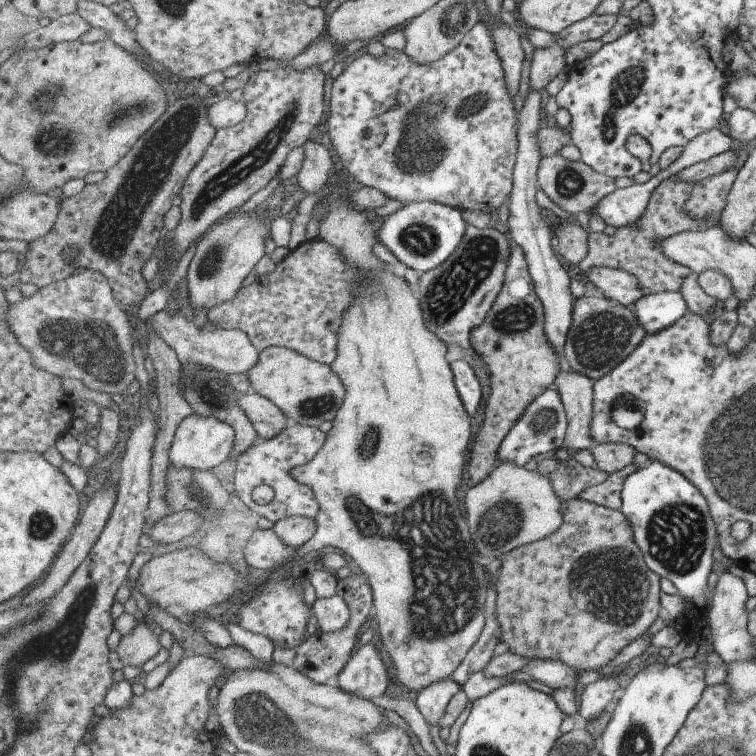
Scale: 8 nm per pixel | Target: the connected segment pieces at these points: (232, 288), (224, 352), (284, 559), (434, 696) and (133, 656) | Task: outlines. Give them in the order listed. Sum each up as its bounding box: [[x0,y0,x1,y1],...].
[[189,211,273,310],[149,309,261,374],[244,528,298,569],[417,677,464,737],[117,620,162,666]]

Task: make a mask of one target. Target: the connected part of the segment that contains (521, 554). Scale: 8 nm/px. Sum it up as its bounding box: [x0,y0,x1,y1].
[497,496,663,671]

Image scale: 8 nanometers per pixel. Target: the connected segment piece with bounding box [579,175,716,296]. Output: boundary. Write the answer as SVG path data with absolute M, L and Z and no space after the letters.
M672 175L658 184L649 199L645 213L642 214L641 219L638 219L633 225L617 228L616 232L611 236L602 232L592 232L589 235L589 250L586 253L586 258L579 264L582 270L581 272L588 274L589 268L592 267L622 269L636 278L638 290L640 290L643 296L664 291L680 291L682 280L693 272L693 270L669 259L668 256L662 252L662 249L657 247L656 242L661 239L668 239L684 231L705 231L714 227L716 222L714 219L693 219L690 215L687 215L685 204L691 196L691 190L696 183L679 181L675 176L676 175Z

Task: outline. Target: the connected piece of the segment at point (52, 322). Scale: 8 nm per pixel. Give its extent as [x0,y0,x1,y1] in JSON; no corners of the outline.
[7,269,136,395]

